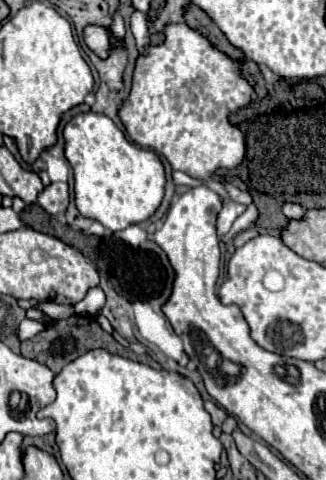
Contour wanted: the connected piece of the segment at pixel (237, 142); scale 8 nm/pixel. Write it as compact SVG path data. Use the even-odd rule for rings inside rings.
M168 24L164 34L164 44L150 46L148 56L138 58L132 90L120 108L120 120L136 144L164 156L174 170L186 172L198 180L208 180L216 170L236 168L244 160L244 134L228 122L228 114L250 104L254 90L240 76L234 60L212 48L210 42L200 38L186 24Z

